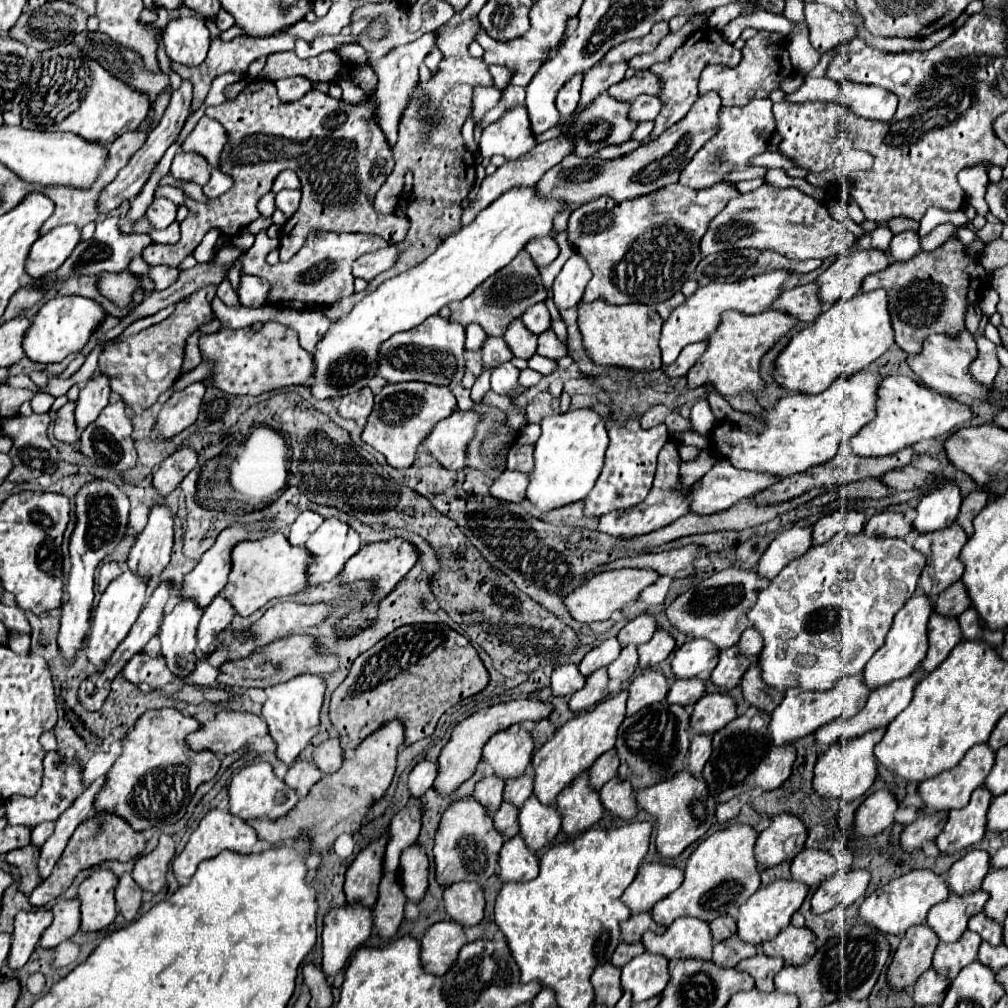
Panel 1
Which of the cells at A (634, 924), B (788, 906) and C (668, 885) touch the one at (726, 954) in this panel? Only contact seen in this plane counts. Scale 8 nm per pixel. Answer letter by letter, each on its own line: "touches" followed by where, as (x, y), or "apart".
A: apart
B: touches (747, 941)
C: apart

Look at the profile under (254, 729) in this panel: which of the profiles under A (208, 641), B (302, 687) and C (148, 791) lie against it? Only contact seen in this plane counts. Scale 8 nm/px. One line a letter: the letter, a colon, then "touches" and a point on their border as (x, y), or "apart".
A: apart
B: touches (265, 723)
C: touches (192, 749)

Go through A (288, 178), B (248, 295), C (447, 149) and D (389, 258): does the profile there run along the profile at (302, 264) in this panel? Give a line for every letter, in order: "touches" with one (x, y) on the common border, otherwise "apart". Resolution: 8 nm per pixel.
A: apart
B: touches (265, 279)
C: touches (337, 299)
D: touches (362, 255)

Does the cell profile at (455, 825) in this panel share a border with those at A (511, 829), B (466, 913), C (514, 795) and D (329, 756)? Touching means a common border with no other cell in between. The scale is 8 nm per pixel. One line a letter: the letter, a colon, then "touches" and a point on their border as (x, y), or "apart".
A: touches (497, 829)
B: touches (464, 880)
C: apart
D: apart

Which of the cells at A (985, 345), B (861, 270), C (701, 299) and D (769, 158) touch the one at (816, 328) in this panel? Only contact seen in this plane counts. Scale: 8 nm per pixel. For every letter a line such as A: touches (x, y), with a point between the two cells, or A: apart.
A: apart
B: touches (843, 299)
C: apart
D: apart

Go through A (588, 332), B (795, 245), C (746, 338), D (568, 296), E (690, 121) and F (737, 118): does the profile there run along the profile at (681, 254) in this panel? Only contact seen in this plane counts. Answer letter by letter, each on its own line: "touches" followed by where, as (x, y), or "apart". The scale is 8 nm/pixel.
A: touches (591, 301)
B: touches (710, 221)
C: apart
D: touches (589, 269)
E: touches (625, 199)
F: touches (699, 189)

